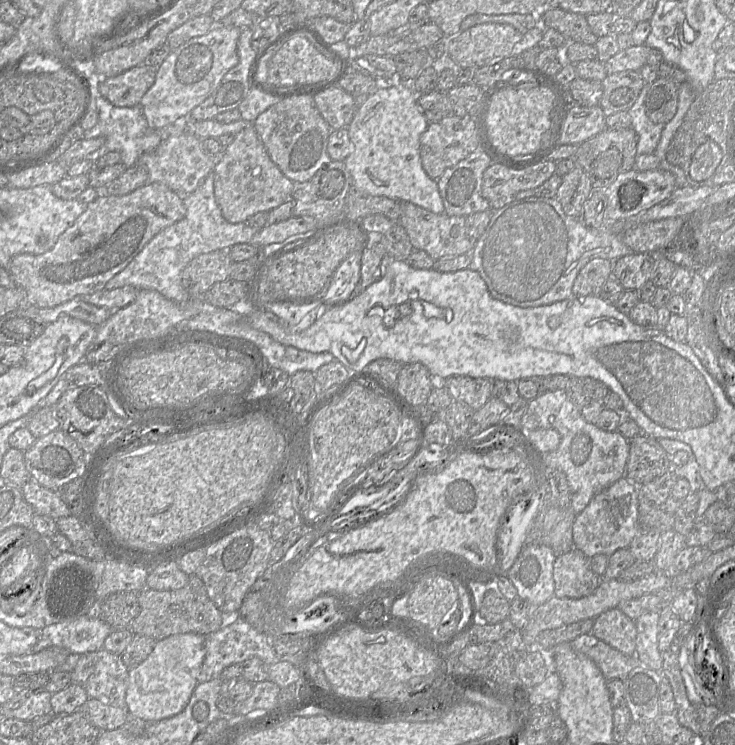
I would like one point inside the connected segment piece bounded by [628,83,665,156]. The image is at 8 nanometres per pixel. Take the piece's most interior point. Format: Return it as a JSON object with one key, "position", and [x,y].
{"position":[649,133]}

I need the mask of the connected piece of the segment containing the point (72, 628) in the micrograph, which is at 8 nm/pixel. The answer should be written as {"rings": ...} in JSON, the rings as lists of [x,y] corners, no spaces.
{"rings":[[[81,616],[70,622],[49,625],[33,647],[37,653],[50,647],[66,649],[70,654],[83,655],[103,648],[105,639],[113,628],[96,616]]]}

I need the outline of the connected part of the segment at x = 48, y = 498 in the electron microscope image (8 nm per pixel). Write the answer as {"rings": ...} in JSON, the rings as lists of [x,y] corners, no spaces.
{"rings":[[[32,479],[21,488],[21,491],[35,513],[54,520],[71,515],[69,505],[63,501],[58,491],[45,488]]]}

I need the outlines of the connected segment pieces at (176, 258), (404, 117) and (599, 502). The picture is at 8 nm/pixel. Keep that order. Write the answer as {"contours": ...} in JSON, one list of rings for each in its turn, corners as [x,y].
{"contours":[[[[214,171],[208,174],[198,187],[183,197],[186,214],[183,219],[157,233],[132,261],[105,285],[106,290],[133,286],[138,290],[156,290],[175,302],[191,299],[182,286],[182,271],[197,256],[235,244],[251,243],[261,228],[253,228],[245,222],[230,223],[222,215],[214,194]]],[[[399,82],[381,84],[363,99],[358,100],[358,107],[356,109],[356,112],[352,118],[352,121],[347,127],[348,136],[351,142],[351,153],[344,160],[345,167],[347,168],[348,172],[352,177],[352,186],[355,186],[357,189],[371,195],[385,196],[397,200],[400,203],[412,203],[436,214],[445,213],[445,207],[442,197],[440,195],[437,180],[432,179],[427,175],[427,173],[423,169],[420,157],[420,138],[423,132],[427,129],[428,124],[428,120],[418,107],[417,95],[411,88],[410,84],[404,84]]],[[[624,476],[597,493],[576,515],[573,523],[574,548],[588,558],[598,554],[609,557],[618,549],[628,548],[638,532],[638,514],[638,486]]]]}

